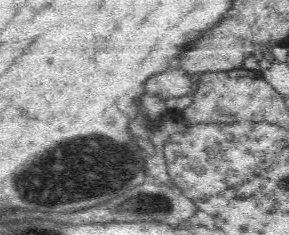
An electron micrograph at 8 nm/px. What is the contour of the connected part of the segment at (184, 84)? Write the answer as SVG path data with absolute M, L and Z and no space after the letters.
M180 67L168 69L146 80L145 92L157 95L164 102L169 98L184 96L192 92L196 84L196 82L192 82L190 75Z

